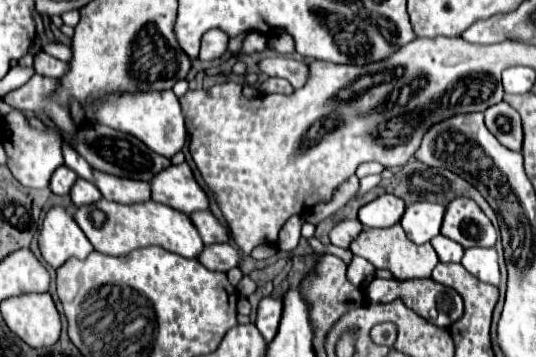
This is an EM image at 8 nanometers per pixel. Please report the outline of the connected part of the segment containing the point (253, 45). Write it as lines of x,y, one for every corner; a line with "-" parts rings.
250,31
248,37
244,39
244,45
242,45
242,51
244,53
252,53
252,51
262,51
266,47
266,37
262,33
256,33
256,31

